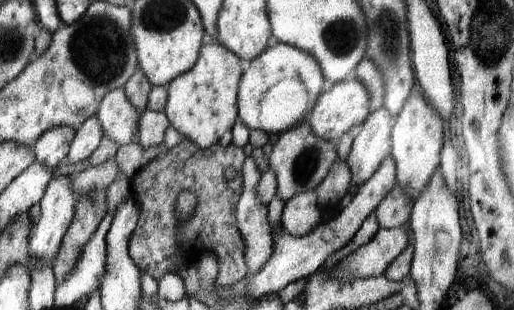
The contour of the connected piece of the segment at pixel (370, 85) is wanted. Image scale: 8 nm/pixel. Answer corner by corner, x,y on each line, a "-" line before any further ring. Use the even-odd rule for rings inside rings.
368,58
361,59
352,76
358,80
370,95
370,112
380,109
384,105
384,93
386,93
386,81
382,71
376,67
375,63

